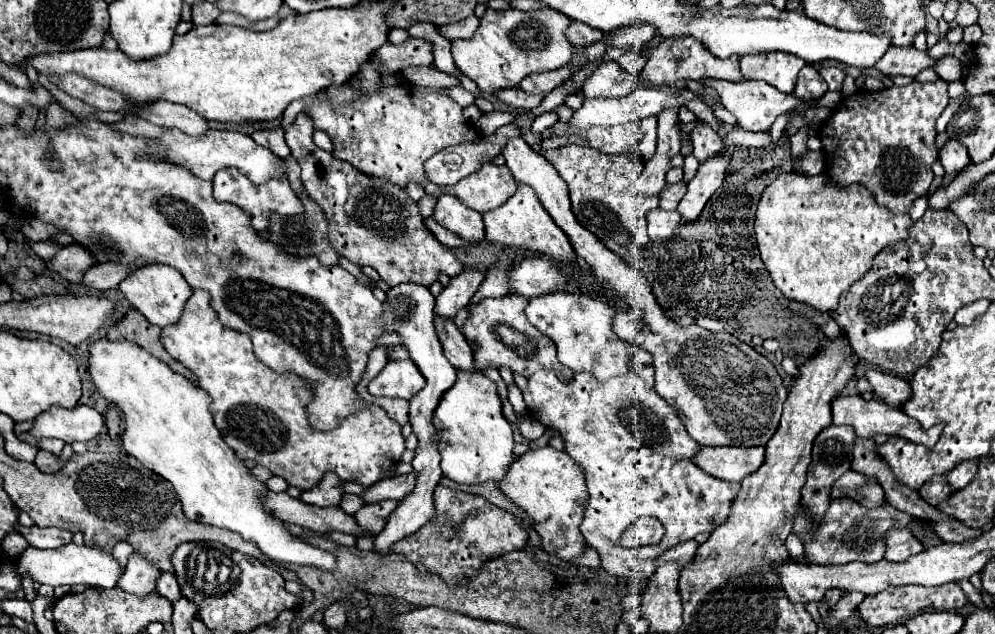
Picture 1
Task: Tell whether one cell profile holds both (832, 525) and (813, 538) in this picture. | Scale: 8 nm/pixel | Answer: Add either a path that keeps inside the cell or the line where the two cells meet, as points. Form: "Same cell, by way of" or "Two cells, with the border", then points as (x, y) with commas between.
Same cell, by way of (822, 533)

